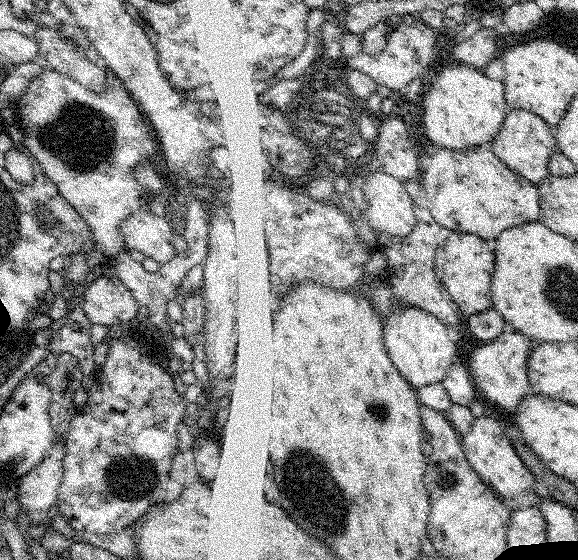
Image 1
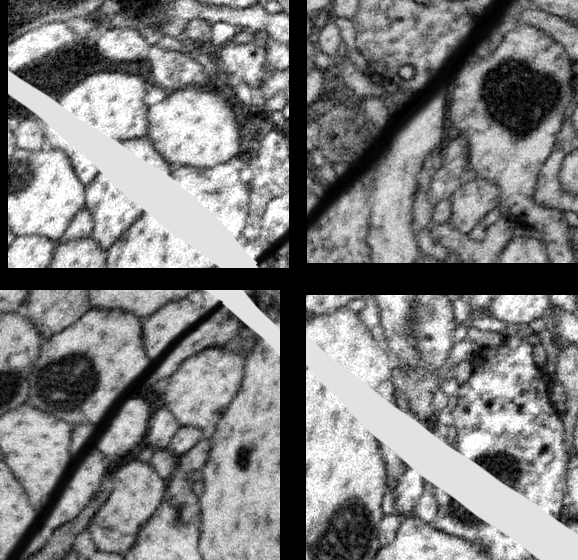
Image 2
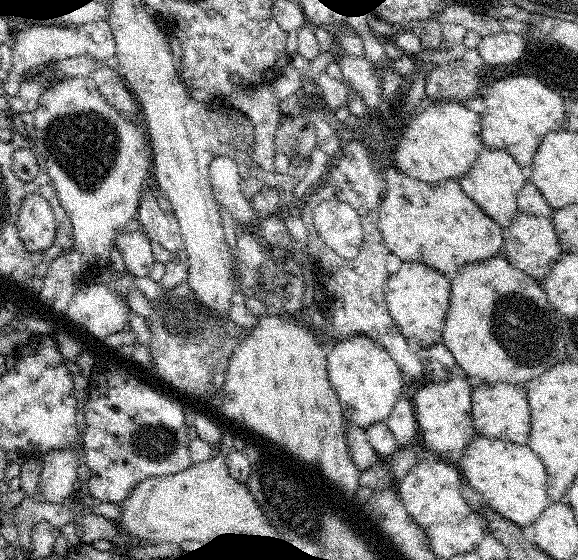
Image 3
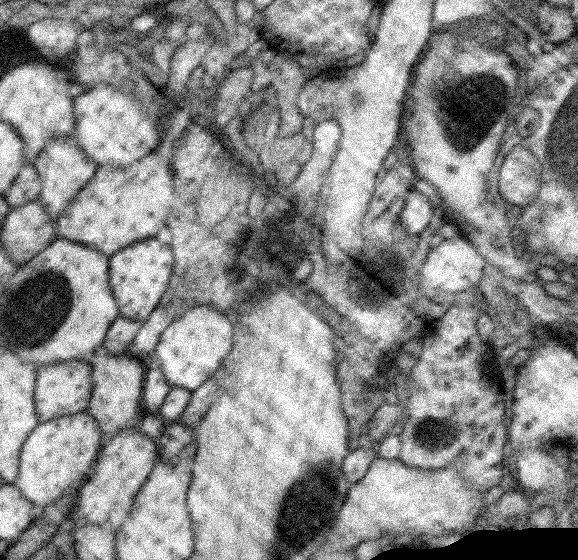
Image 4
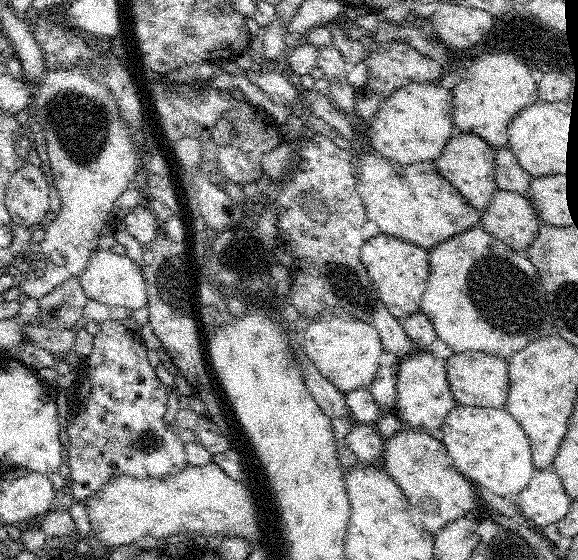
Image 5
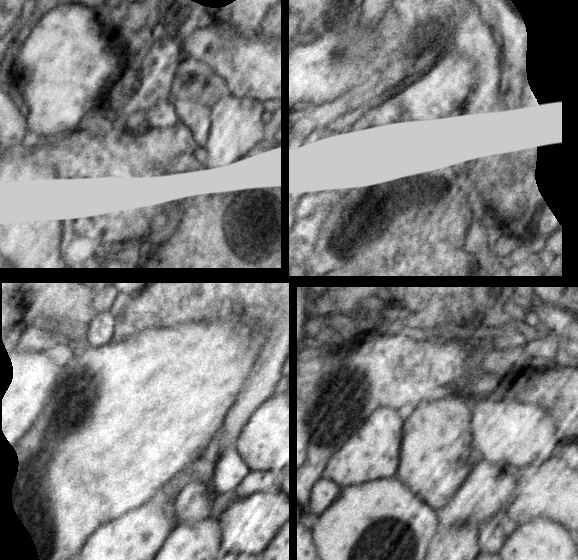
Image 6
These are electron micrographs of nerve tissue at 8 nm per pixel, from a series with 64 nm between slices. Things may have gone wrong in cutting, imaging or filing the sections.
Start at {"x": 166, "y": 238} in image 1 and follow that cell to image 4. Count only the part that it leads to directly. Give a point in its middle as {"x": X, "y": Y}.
{"x": 417, "y": 217}

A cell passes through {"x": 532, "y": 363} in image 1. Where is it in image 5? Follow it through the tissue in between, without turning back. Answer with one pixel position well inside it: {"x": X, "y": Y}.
{"x": 475, "y": 380}

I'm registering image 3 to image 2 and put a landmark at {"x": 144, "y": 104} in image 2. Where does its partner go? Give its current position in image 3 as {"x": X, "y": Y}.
{"x": 483, "y": 109}

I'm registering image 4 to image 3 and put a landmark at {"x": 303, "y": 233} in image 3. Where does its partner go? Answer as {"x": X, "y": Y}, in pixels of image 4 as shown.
{"x": 250, "y": 201}

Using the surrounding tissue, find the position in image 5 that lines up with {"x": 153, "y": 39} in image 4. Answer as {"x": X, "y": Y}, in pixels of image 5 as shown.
{"x": 359, "y": 37}

